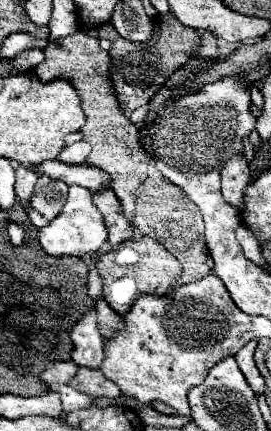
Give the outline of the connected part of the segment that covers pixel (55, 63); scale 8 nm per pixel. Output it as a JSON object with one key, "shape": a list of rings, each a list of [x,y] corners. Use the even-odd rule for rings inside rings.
{"shape":[[[83,31],[51,41],[43,53],[45,53],[45,61],[33,69],[35,75],[41,77],[43,83],[53,81],[53,79],[67,79],[77,89],[81,97],[81,109],[87,117],[79,133],[81,133],[81,139],[91,145],[91,155],[87,157],[87,163],[109,173],[111,191],[117,195],[123,207],[125,219],[133,221],[135,219],[135,191],[147,177],[149,155],[139,145],[139,129],[123,115],[115,99],[115,91],[107,73],[109,53],[99,47],[97,39],[87,37]]]}

